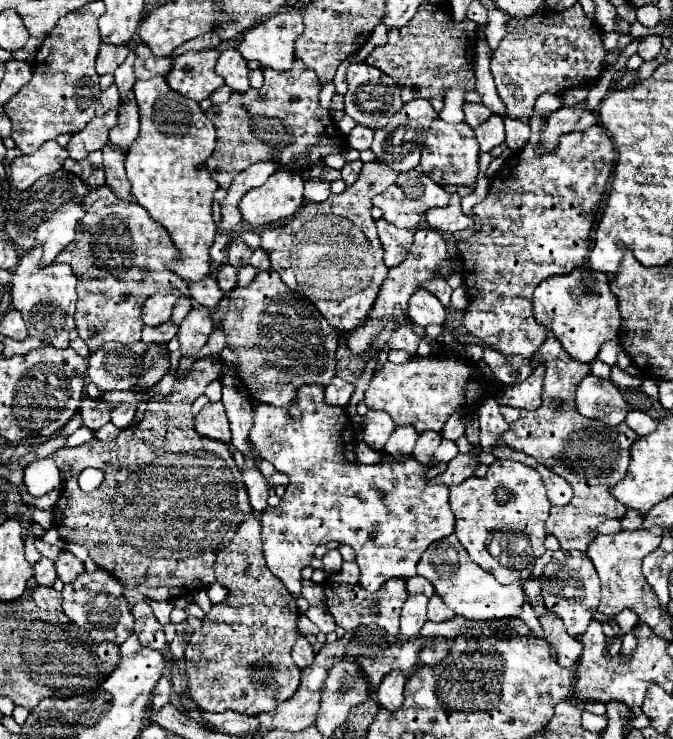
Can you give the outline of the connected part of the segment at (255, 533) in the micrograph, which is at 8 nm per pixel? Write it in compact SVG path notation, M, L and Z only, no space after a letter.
M248 513L248 517L238 525L238 531L236 531L236 535L232 537L232 541L228 543L228 547L222 549L222 551L216 555L216 563L214 563L216 581L218 581L222 587L228 589L228 595L226 595L226 599L224 599L222 603L212 605L212 611L204 617L202 627L200 627L198 631L192 633L190 643L188 643L188 647L186 647L186 655L184 655L184 659L186 659L188 693L190 693L190 697L194 699L194 703L196 703L200 709L206 709L206 711L212 711L212 713L222 713L222 711L232 709L232 711L238 711L238 713L242 713L242 715L260 715L260 713L266 713L266 711L276 709L280 703L284 703L286 699L290 699L290 697L296 693L298 685L300 685L300 669L294 665L294 661L292 661L292 657L290 657L290 649L292 649L292 645L296 643L296 639L300 637L300 631L298 631L298 627L296 627L296 619L298 619L296 599L294 599L292 593L280 583L280 579L274 577L274 575L268 571L266 561L264 561L264 553L262 553L260 531L262 531L262 527L260 527L258 517L256 517L254 513Z

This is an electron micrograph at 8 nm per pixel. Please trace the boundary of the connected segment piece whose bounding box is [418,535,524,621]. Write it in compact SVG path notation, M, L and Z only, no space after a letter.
M454 535L444 537L436 543L432 543L422 559L418 561L418 575L424 575L436 589L436 595L460 617L472 619L472 621L488 621L488 619L508 619L508 617L520 617L524 593L520 583L502 585L494 579L492 573L482 569L478 563L474 563L468 555L468 551L458 543Z

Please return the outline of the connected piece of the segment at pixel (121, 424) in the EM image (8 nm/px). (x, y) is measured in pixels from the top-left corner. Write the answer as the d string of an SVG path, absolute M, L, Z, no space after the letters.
M120 405L120 407L114 407L114 409L110 411L110 417L112 417L112 423L114 423L118 429L126 429L126 427L132 423L134 413L136 413L134 407L124 407L124 405Z

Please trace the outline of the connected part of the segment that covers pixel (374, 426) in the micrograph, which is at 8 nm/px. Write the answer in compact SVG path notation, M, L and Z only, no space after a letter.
M368 411L366 425L362 425L362 427L366 429L364 443L368 443L372 449L382 449L390 437L390 433L396 429L396 423L386 411Z

